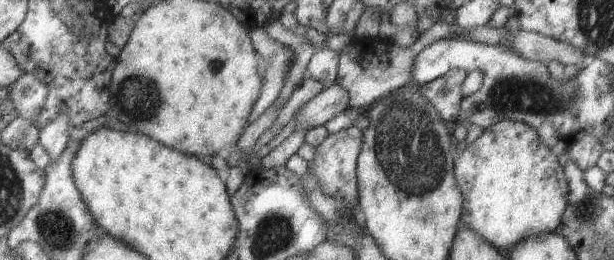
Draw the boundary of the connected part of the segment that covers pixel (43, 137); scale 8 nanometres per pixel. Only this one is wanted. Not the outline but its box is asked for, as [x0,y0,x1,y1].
[39,112,72,163]

